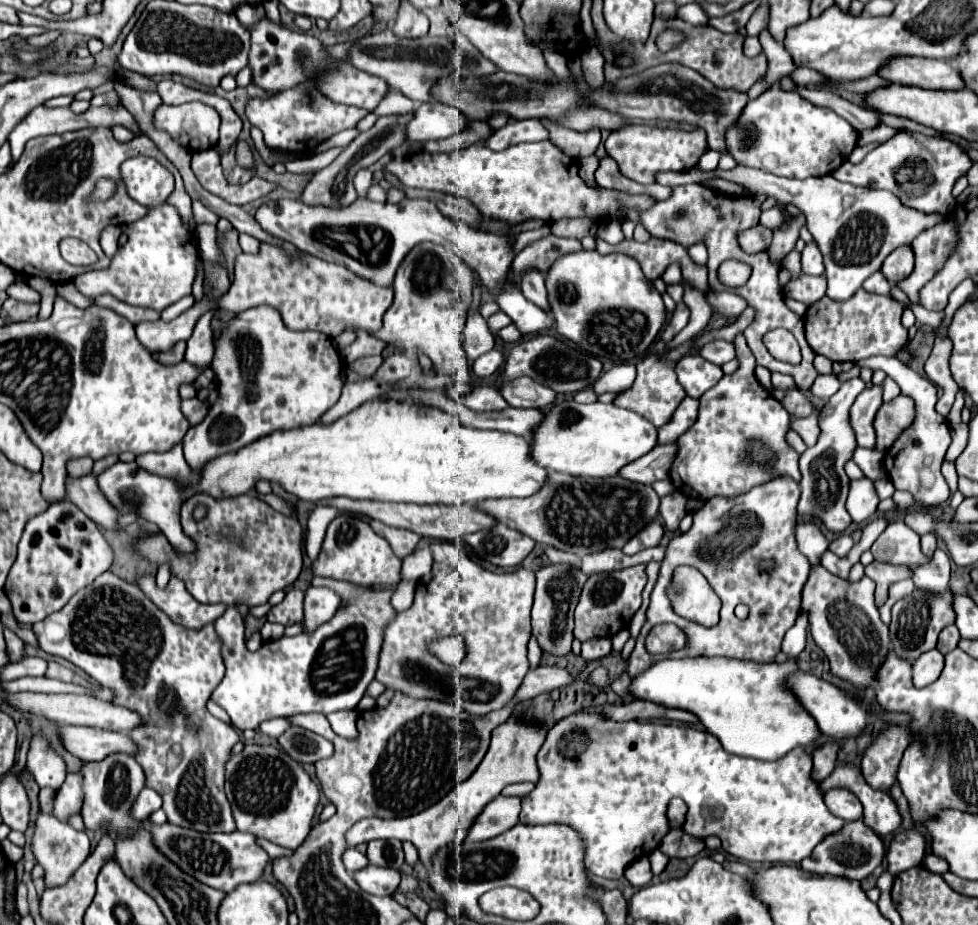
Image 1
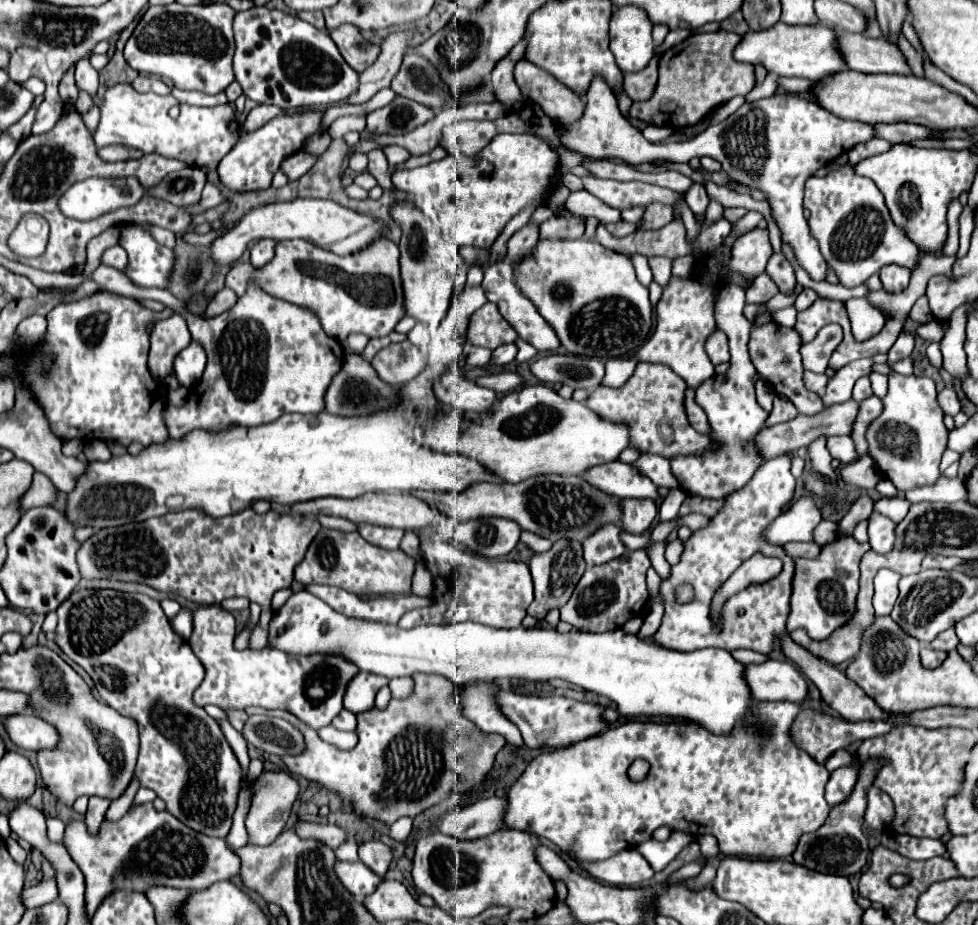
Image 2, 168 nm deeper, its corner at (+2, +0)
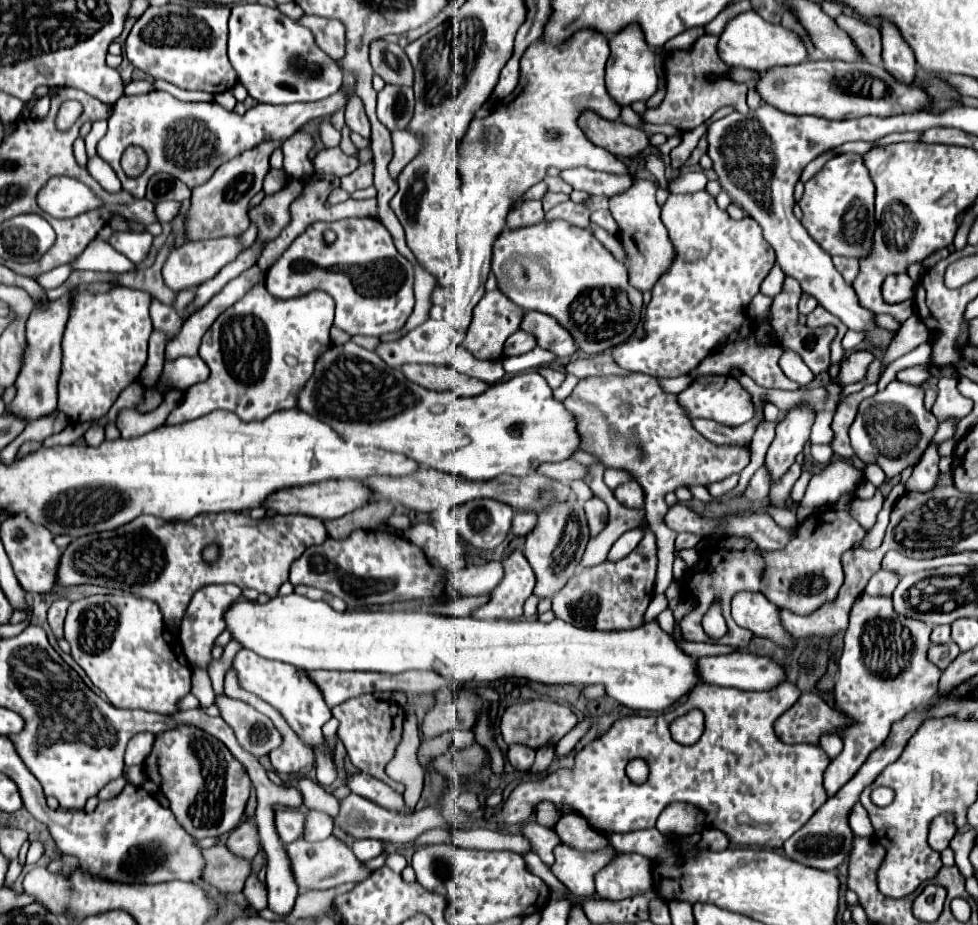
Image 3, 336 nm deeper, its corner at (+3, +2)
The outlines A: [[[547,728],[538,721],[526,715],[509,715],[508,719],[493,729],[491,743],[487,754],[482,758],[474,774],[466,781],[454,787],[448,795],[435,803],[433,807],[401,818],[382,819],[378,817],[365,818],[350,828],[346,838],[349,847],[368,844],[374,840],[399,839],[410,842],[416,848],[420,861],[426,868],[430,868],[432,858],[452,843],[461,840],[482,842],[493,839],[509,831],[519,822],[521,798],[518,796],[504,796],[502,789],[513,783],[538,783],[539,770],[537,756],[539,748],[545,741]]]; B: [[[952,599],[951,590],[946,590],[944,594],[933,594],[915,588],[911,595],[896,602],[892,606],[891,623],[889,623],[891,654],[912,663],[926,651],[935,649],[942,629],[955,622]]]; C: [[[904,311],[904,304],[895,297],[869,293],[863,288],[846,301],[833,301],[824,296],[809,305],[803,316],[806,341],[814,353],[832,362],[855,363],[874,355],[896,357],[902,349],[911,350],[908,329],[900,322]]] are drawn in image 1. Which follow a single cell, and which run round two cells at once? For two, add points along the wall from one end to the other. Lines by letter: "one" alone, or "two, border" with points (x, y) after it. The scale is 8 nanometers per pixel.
A: two, border (500, 794), (493, 798), (475, 817), (467, 833), (467, 839)
B: one
C: one

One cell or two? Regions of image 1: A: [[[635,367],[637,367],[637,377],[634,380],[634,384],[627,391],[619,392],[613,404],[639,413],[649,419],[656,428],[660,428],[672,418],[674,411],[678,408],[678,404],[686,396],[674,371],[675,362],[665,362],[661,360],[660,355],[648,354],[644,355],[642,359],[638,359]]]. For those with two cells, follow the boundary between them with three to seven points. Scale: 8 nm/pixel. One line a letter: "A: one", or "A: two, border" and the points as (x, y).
A: one

